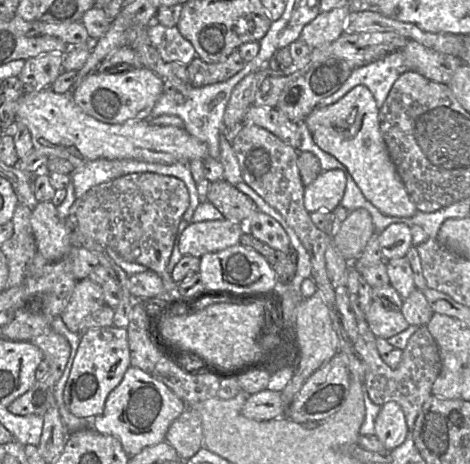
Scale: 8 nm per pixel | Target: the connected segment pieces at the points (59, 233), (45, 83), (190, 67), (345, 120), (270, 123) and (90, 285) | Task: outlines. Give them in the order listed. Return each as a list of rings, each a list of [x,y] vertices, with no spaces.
[[[39,202],[32,210],[31,226],[37,252],[49,262],[64,258],[71,249],[66,221],[57,215],[57,207],[51,202]]]
[[[46,53],[25,60],[24,67],[18,75],[23,94],[40,91],[50,87],[63,71],[64,54]]]
[[[238,50],[233,51],[225,60],[206,63],[195,57],[187,66],[188,83],[192,87],[203,87],[223,82],[236,75],[246,65]]]
[[[356,86],[332,105],[315,108],[304,120],[313,141],[342,163],[364,197],[387,216],[412,217],[418,211],[391,160],[379,125],[379,108],[370,90]]]
[[[253,104],[247,110],[242,125],[260,126],[294,149],[298,149],[301,144],[301,126],[292,122],[276,108]]]
[[[85,278],[77,282],[61,318],[68,330],[76,333],[82,320],[104,304],[102,286]]]

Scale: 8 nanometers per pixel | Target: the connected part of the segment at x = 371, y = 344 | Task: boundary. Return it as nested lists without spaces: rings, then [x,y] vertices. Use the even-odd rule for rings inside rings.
[[[358,320],[358,337],[354,348],[365,363],[365,388],[370,400],[379,406],[387,402],[398,403],[404,412],[408,430],[413,431],[417,416],[424,402],[432,395],[432,385],[442,367],[438,345],[427,326],[421,326],[409,338],[395,369],[390,368],[380,357],[376,337],[365,320]]]

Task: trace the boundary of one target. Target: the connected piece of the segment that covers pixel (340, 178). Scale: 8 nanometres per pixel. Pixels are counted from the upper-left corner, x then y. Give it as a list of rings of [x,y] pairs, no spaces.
[[[339,169],[322,171],[304,190],[304,206],[309,213],[333,212],[346,188],[346,177]]]

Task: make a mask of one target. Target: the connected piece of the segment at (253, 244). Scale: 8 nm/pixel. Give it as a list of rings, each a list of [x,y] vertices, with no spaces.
[[[243,233],[239,244],[253,249],[268,261],[277,275],[278,287],[287,286],[294,278],[298,260],[295,249],[290,248],[286,251],[275,250],[253,237],[250,233]]]

